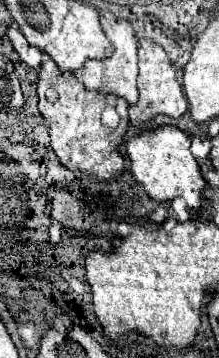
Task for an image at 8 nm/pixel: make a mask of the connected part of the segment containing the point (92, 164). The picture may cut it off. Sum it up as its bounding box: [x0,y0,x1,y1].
[38,59,128,179]

